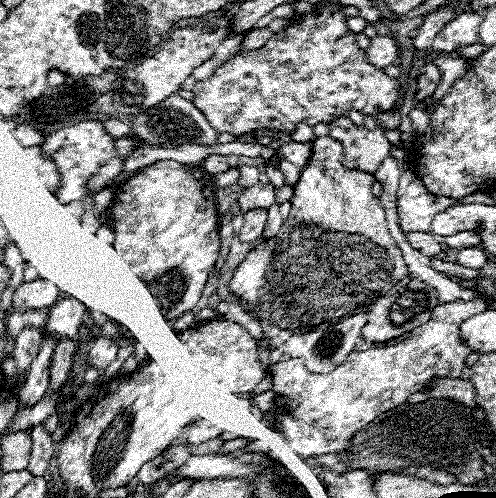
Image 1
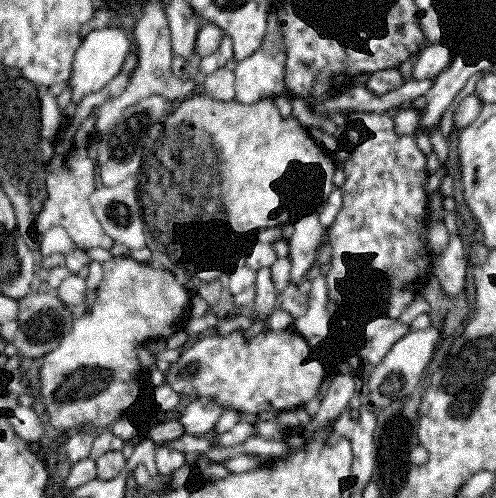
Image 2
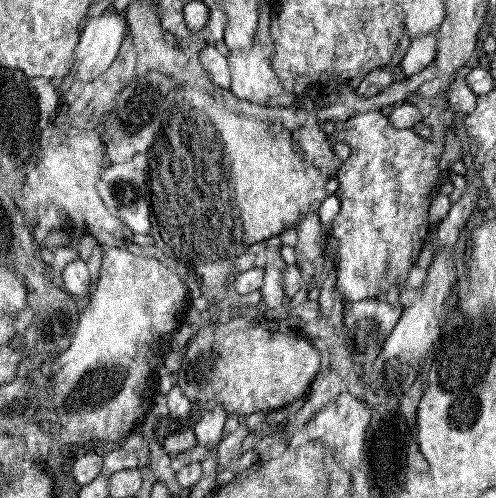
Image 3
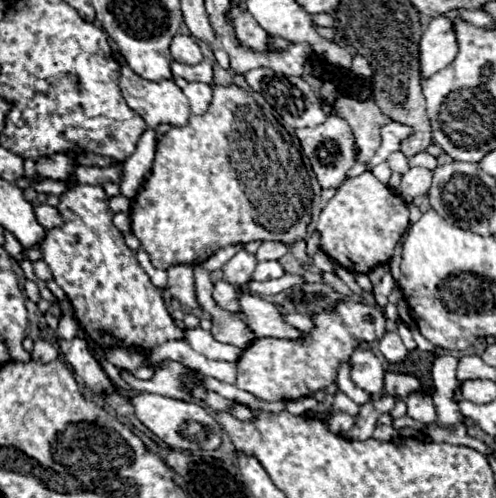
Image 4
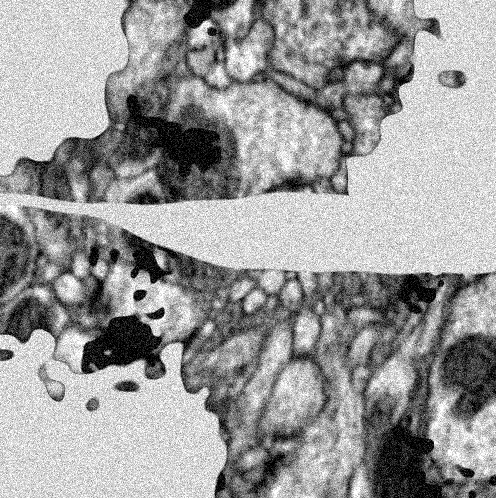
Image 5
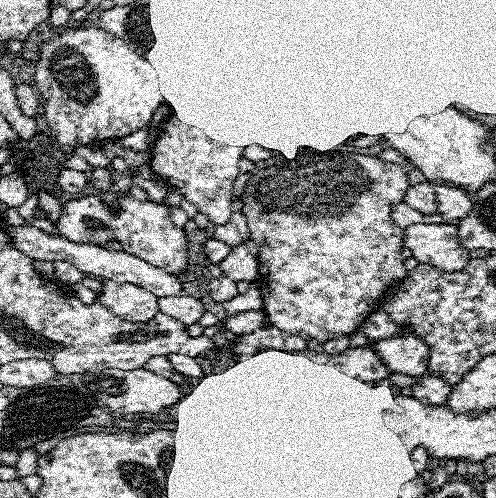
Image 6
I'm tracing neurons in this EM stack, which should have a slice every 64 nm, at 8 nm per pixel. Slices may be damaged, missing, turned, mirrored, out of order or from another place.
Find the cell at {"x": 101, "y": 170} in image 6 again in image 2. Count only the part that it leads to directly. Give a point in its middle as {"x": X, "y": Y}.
{"x": 278, "y": 370}

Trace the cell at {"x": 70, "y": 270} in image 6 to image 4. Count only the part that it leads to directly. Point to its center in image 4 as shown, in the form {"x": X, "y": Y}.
{"x": 342, "y": 404}

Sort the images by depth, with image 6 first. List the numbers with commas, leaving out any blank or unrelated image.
6, 5, 4, 2, 3, 1

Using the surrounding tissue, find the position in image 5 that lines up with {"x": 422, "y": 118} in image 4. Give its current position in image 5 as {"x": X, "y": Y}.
{"x": 38, "y": 229}

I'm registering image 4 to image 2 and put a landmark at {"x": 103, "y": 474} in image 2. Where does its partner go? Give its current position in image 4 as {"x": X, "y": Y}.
{"x": 489, "y": 395}

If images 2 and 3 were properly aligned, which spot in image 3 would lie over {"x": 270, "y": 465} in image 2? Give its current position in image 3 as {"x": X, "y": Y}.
{"x": 257, "y": 461}

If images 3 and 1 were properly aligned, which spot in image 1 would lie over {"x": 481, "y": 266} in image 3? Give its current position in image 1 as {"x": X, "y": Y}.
{"x": 191, "y": 13}

